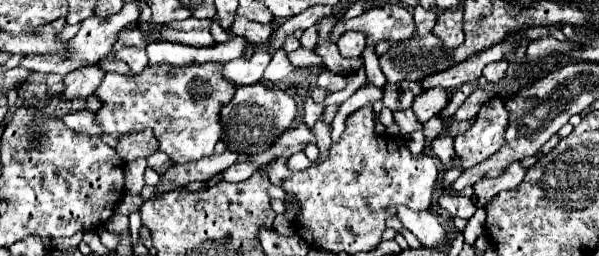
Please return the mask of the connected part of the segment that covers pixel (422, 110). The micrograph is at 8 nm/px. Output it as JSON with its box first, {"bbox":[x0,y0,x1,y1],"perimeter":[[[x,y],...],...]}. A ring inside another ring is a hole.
{"bbox":[412,87,448,123],"perimeter":[[[434,87],[424,91],[420,97],[416,97],[412,111],[416,113],[416,119],[420,123],[426,123],[430,117],[438,115],[442,111],[442,107],[446,107],[448,103],[448,93],[442,87]]]}

